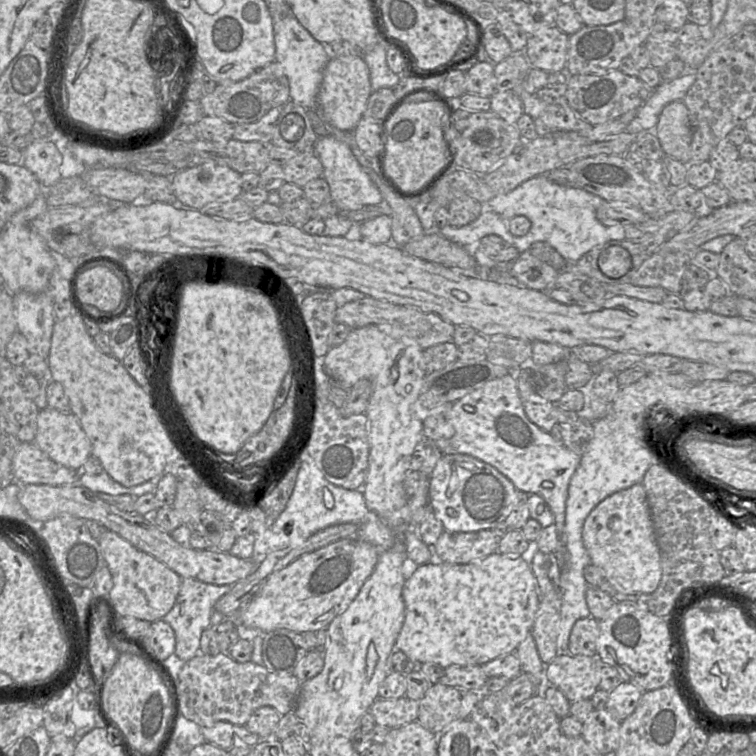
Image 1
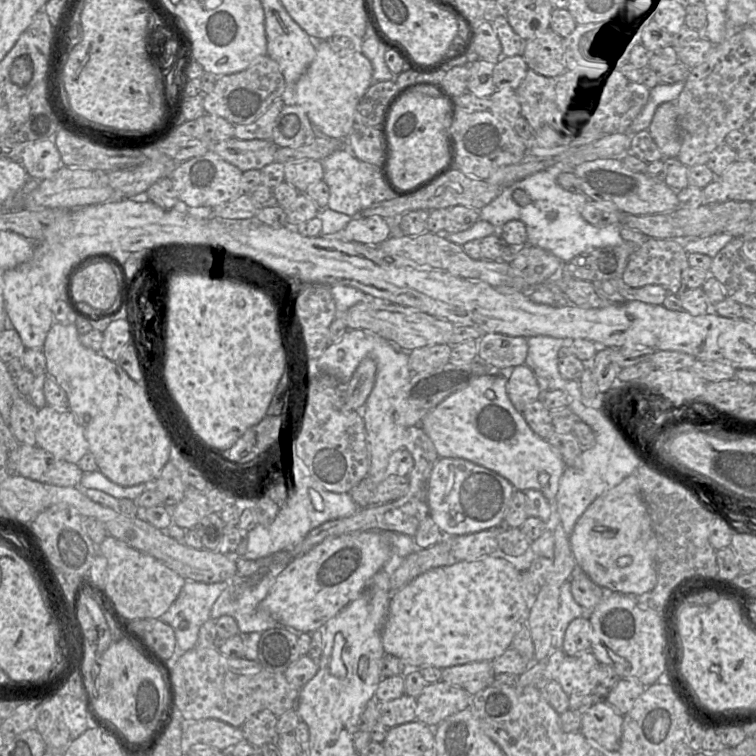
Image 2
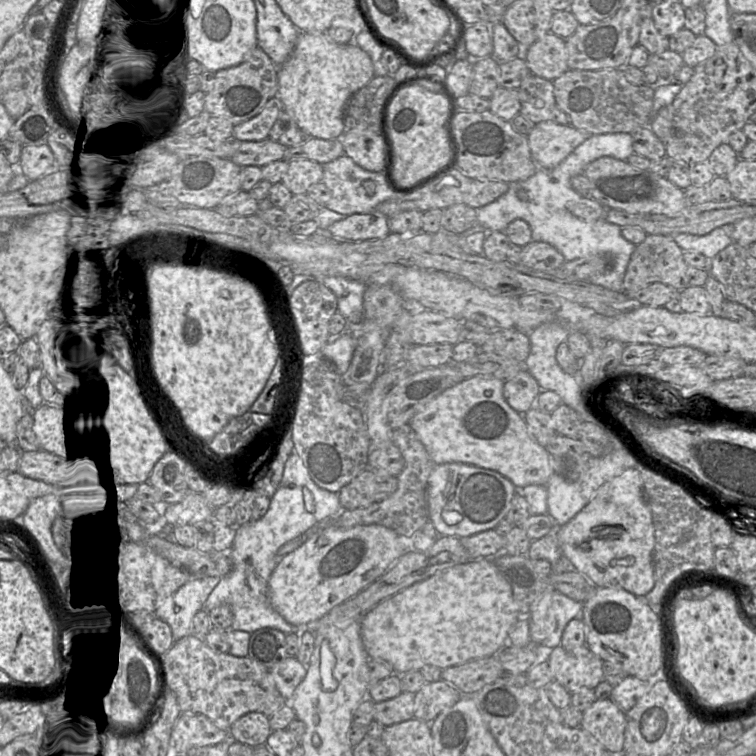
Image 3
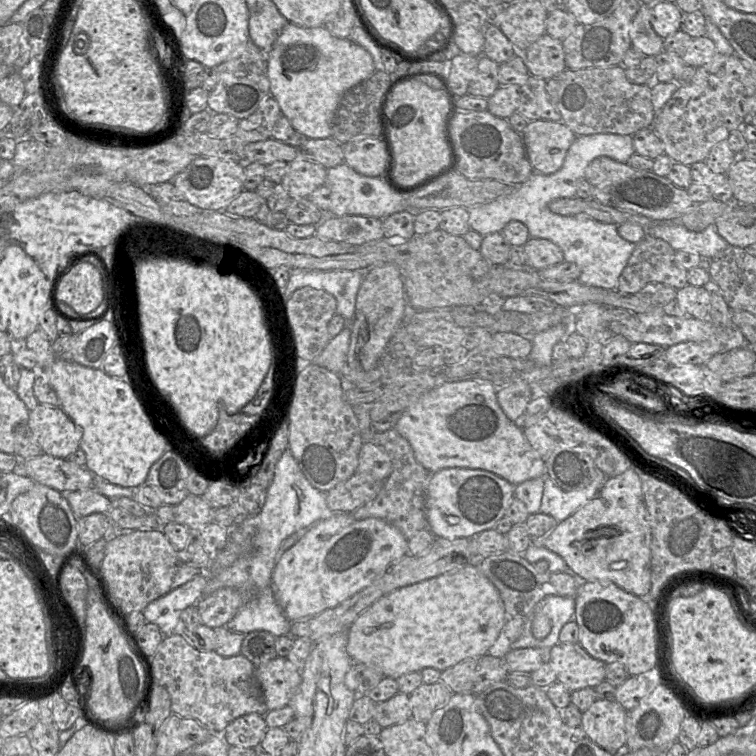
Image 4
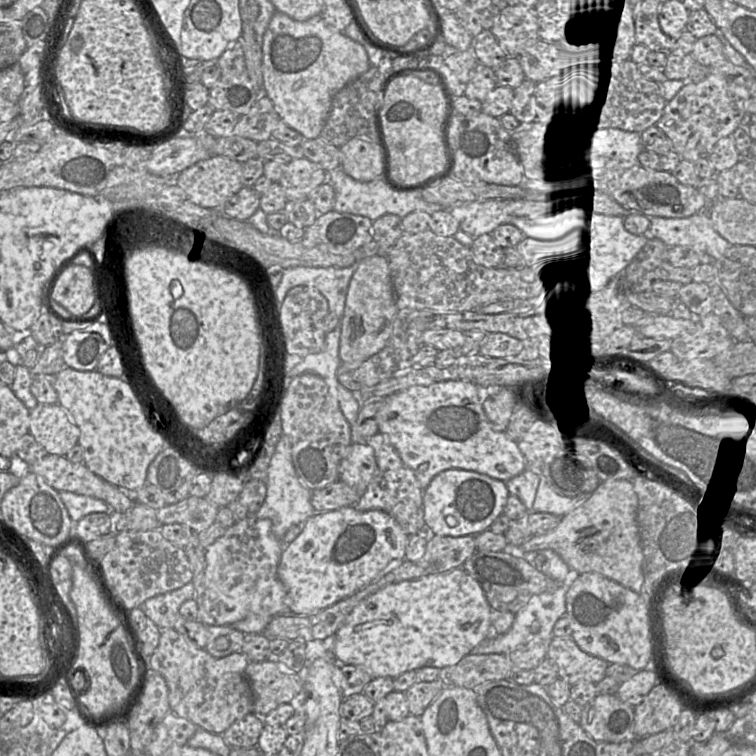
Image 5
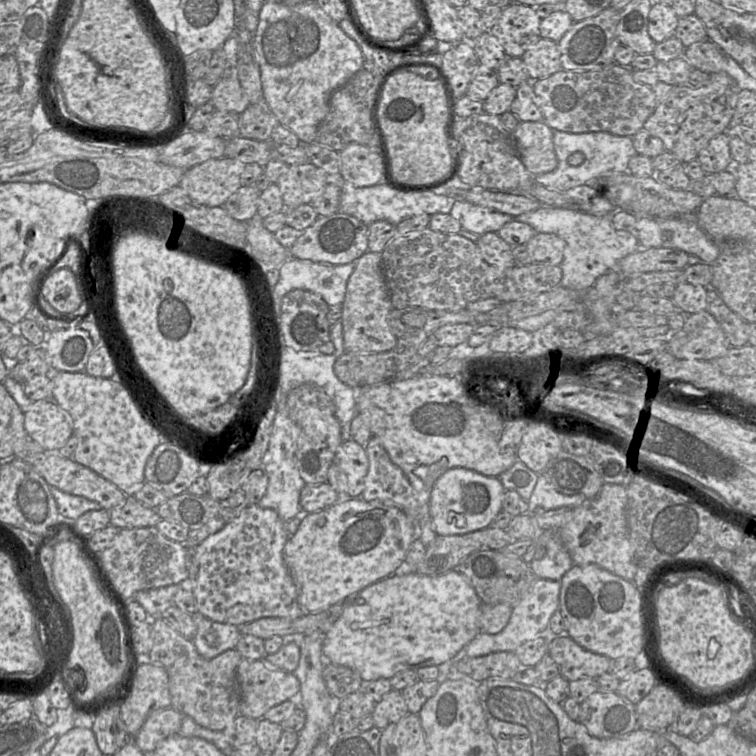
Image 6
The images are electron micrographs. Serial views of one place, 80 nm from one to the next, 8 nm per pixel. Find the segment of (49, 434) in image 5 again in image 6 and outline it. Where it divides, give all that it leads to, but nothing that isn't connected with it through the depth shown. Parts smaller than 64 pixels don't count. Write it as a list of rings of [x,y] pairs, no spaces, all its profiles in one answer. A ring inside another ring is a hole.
[[[54,400],[32,402],[24,413],[24,428],[48,452],[58,452],[73,435],[69,417]]]

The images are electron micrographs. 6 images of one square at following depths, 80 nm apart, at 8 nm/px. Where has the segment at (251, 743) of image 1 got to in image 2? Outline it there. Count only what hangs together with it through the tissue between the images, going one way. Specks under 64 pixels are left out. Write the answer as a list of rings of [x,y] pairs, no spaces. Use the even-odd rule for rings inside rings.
[[[202,719],[184,724],[182,740],[185,745],[208,744],[221,751],[229,751],[245,741],[240,727],[234,727],[217,719]]]

